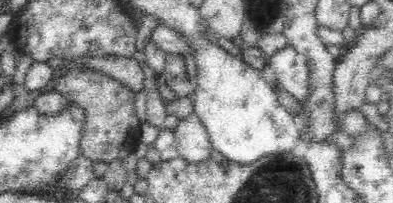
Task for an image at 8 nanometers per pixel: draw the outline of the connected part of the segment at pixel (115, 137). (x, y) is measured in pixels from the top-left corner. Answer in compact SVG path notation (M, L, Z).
M70 69L65 74L58 73L56 81L52 85L52 90L58 92L68 103L75 103L84 110L85 123L83 126L83 135L80 141L81 154L88 160L94 162L105 162L128 157L134 153L137 143L139 142L141 122L135 114L134 97L135 94L121 82L114 80L111 76L93 69Z

